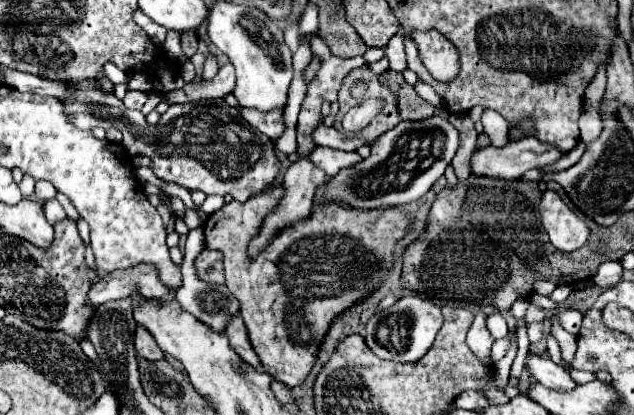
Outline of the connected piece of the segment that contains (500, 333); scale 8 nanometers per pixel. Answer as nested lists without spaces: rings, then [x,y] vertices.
[[[493,313],[493,315],[487,317],[487,329],[491,331],[493,339],[503,339],[509,333],[509,327],[507,327],[501,313]]]

